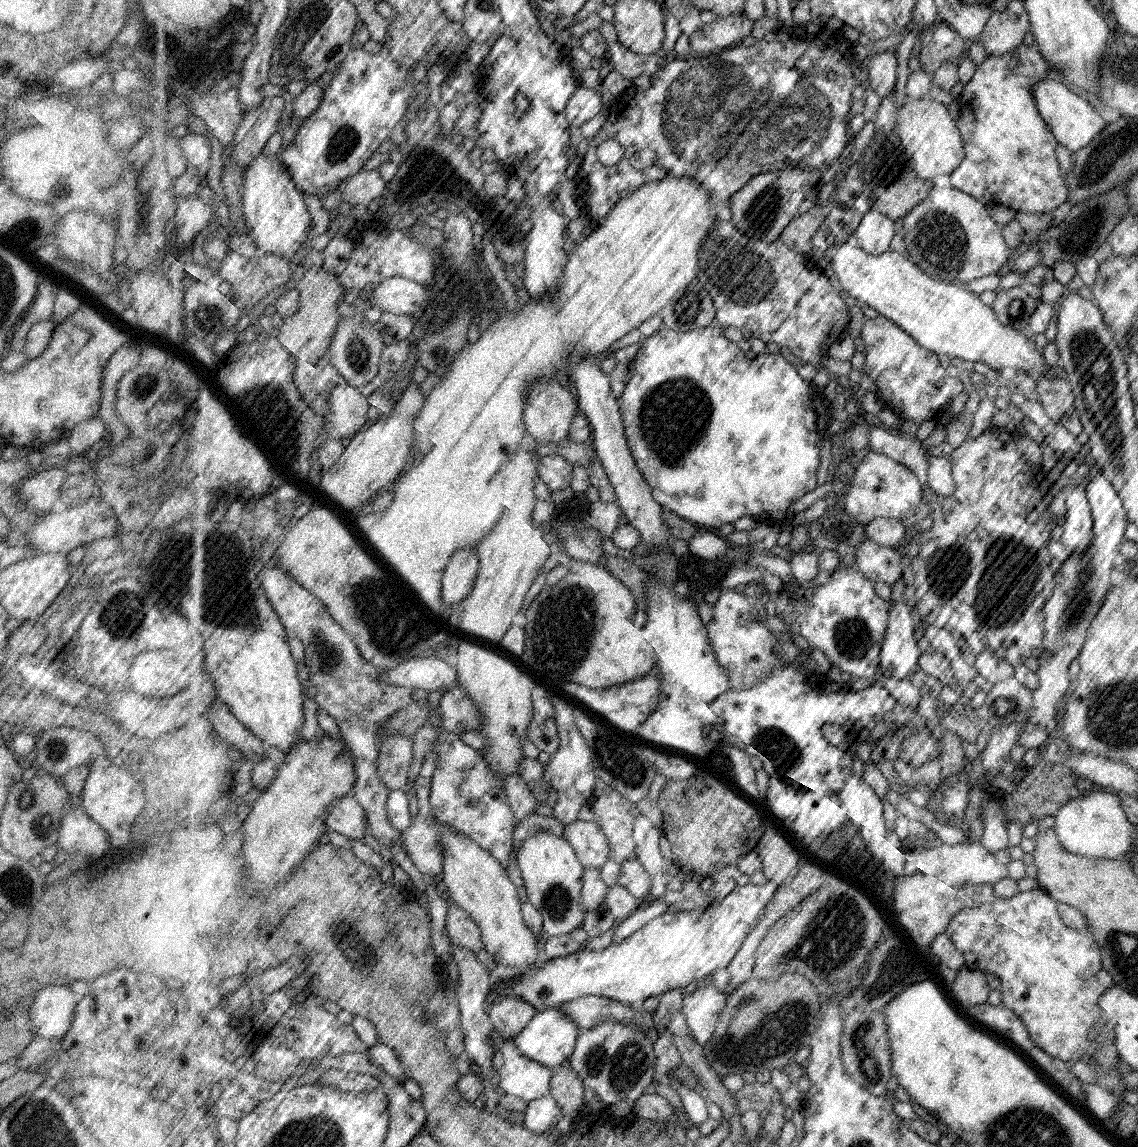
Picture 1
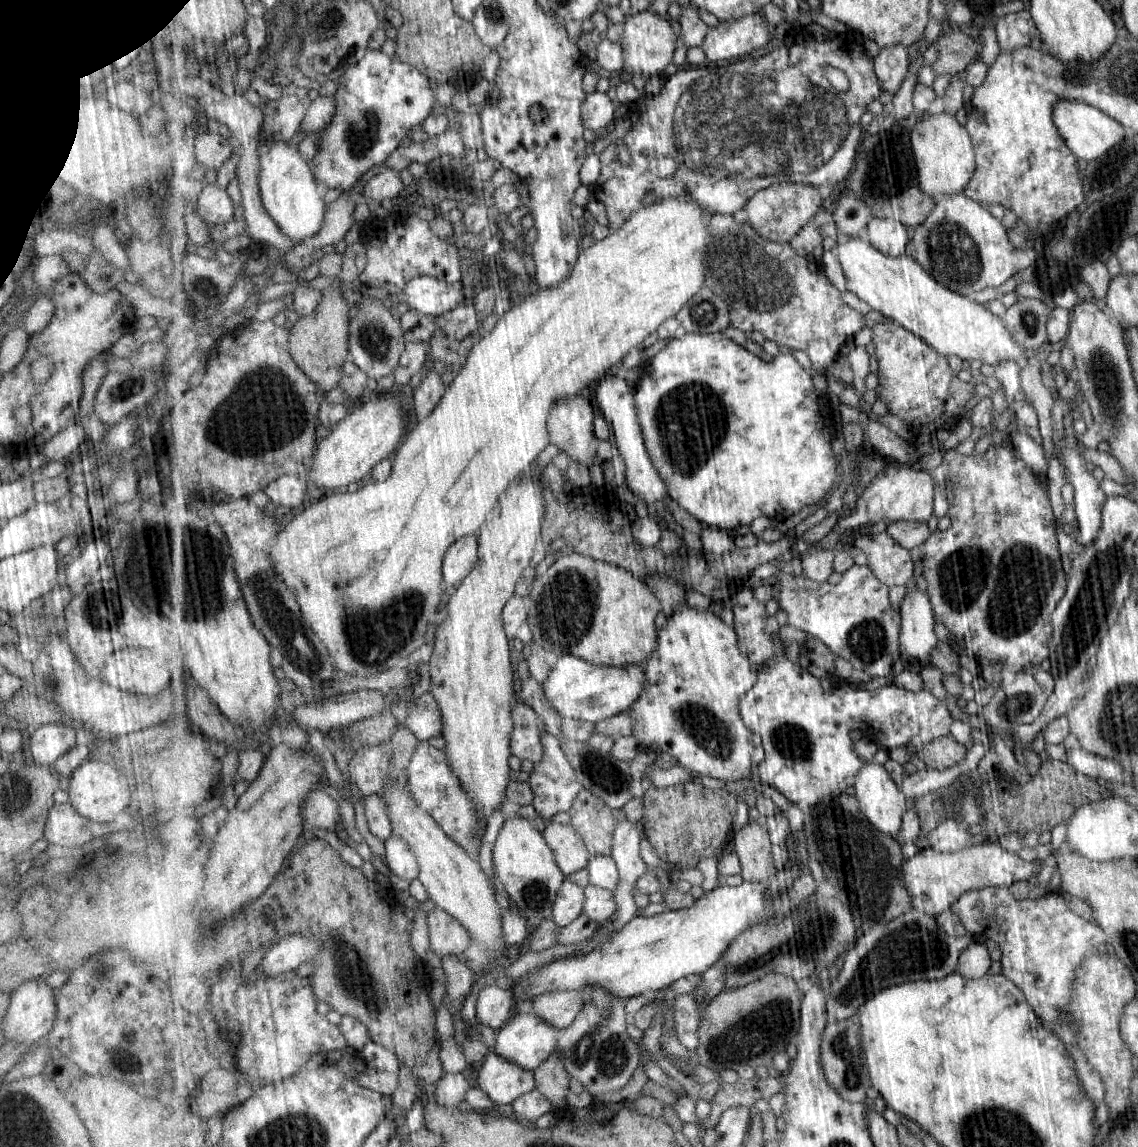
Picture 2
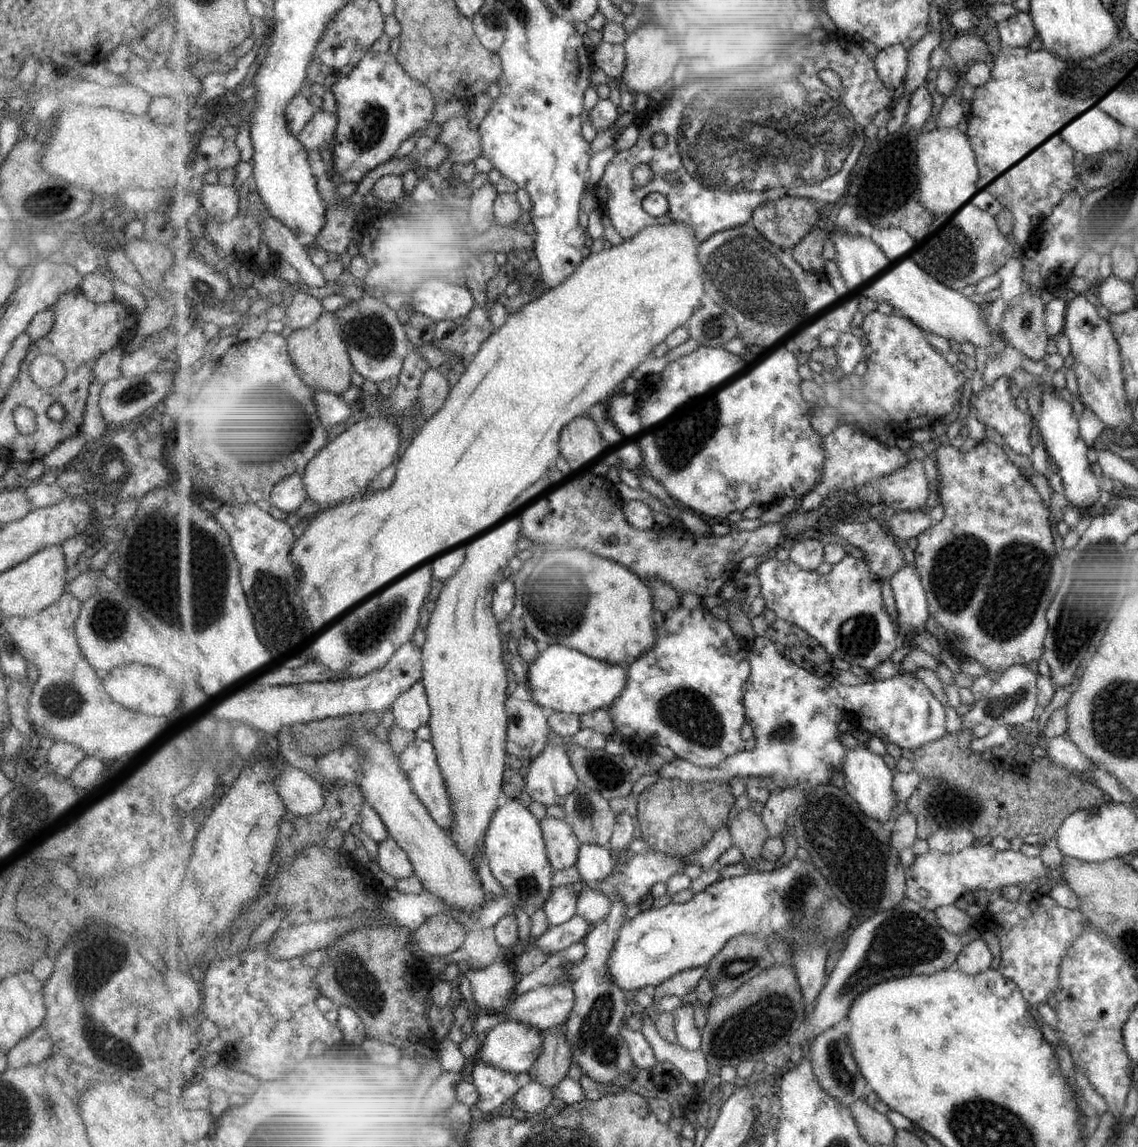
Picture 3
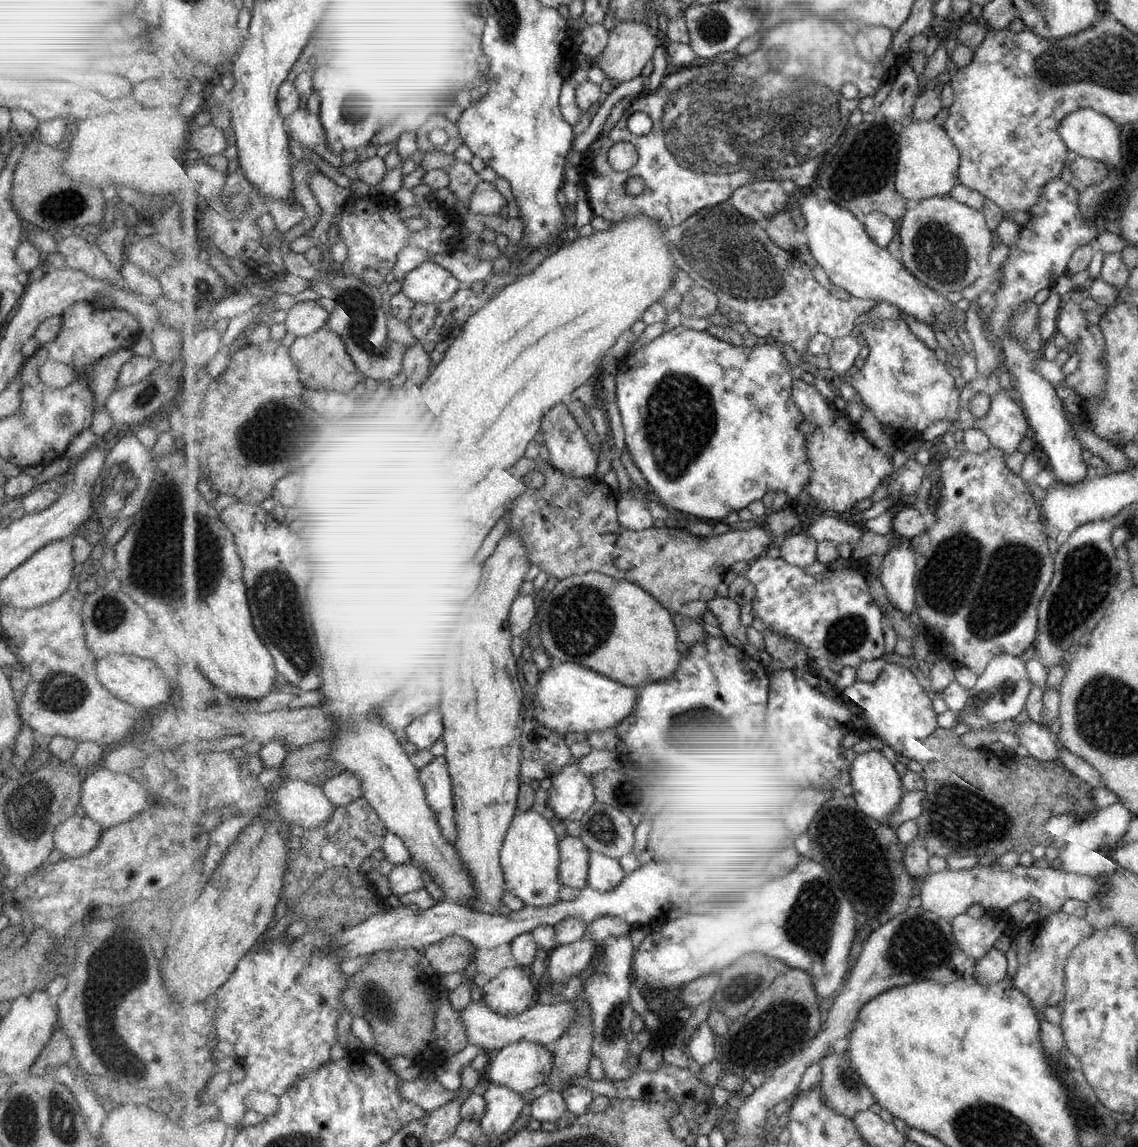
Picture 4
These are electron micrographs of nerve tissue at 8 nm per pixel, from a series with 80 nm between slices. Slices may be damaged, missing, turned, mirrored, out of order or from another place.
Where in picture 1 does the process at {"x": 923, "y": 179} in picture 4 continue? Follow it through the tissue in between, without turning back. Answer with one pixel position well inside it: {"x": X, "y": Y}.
{"x": 936, "y": 143}

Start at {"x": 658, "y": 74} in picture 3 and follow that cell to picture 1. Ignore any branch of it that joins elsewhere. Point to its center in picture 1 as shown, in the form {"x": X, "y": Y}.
{"x": 639, "y": 20}

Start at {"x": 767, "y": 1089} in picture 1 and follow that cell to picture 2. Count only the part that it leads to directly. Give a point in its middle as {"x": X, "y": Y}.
{"x": 743, "y": 1093}

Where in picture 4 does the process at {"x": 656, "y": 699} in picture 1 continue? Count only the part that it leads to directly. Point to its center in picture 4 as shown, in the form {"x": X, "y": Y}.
{"x": 573, "y": 699}

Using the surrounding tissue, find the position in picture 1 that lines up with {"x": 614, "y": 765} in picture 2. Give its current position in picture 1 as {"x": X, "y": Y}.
{"x": 636, "y": 760}

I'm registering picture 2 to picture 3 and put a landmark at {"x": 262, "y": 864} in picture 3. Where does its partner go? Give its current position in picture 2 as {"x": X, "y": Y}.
{"x": 269, "y": 873}

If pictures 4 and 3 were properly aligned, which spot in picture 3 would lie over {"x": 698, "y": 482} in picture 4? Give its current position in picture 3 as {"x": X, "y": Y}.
{"x": 701, "y": 479}

